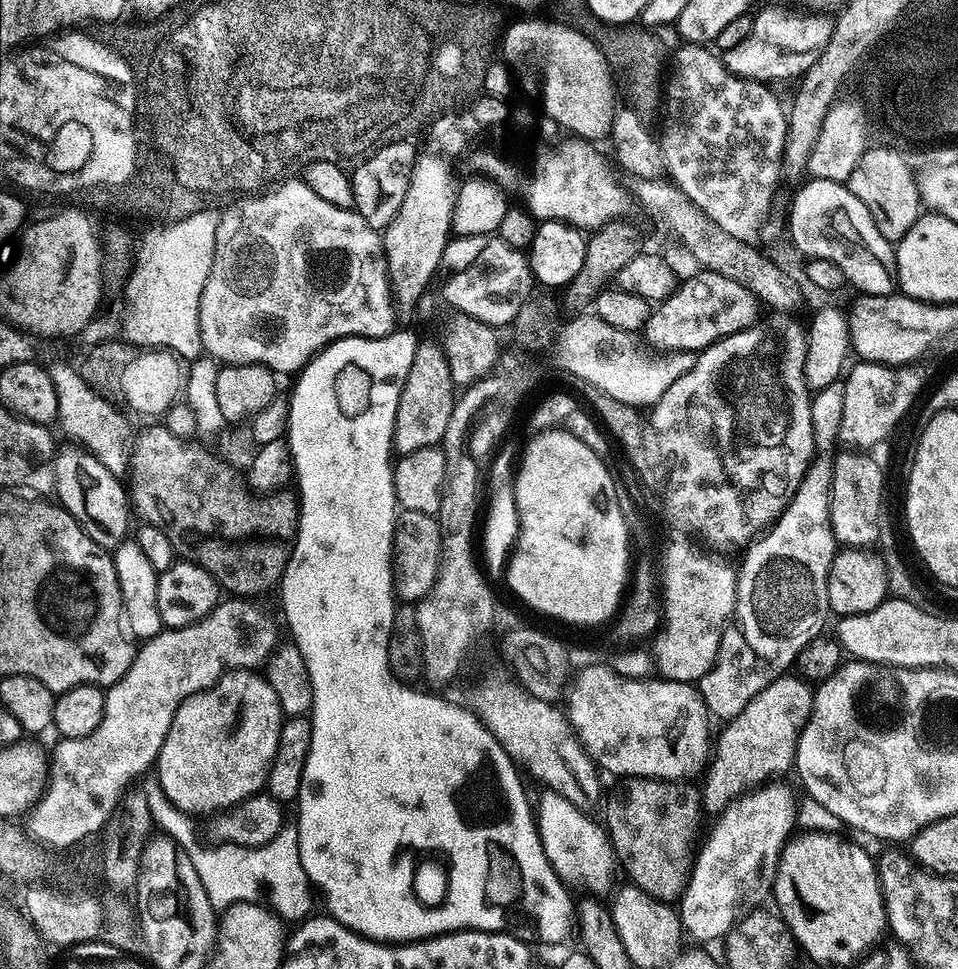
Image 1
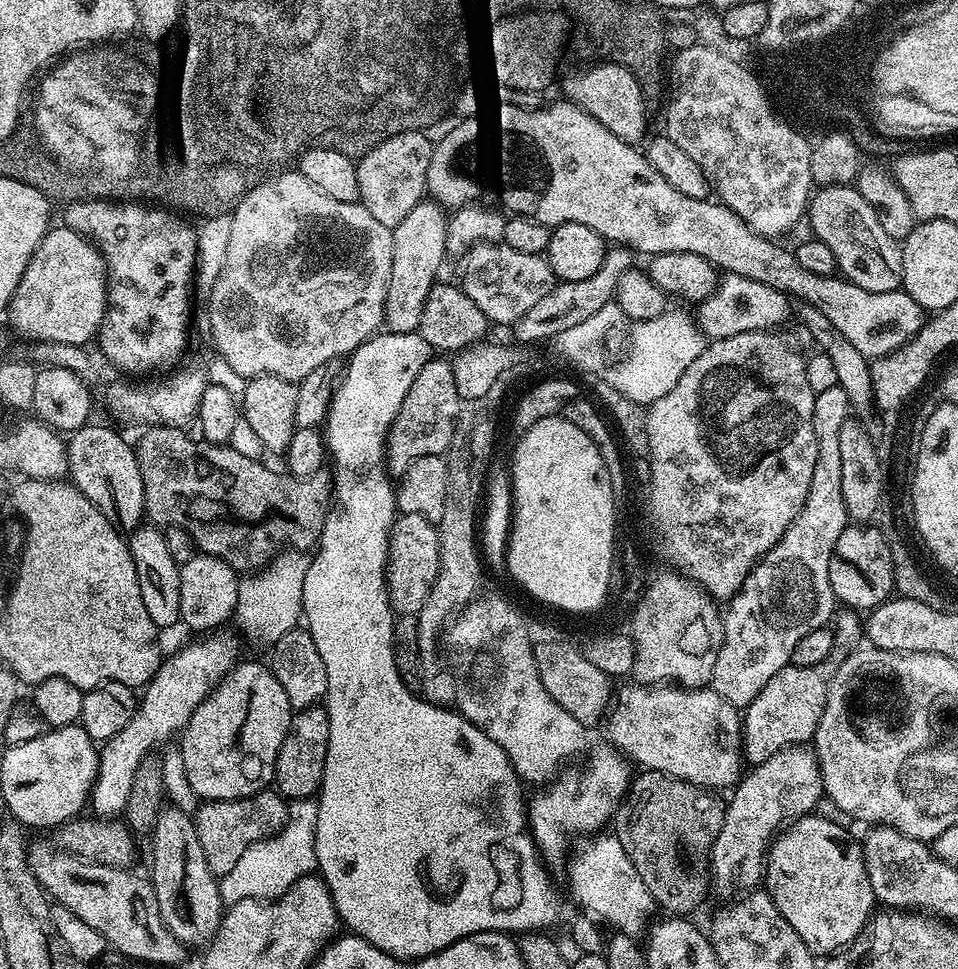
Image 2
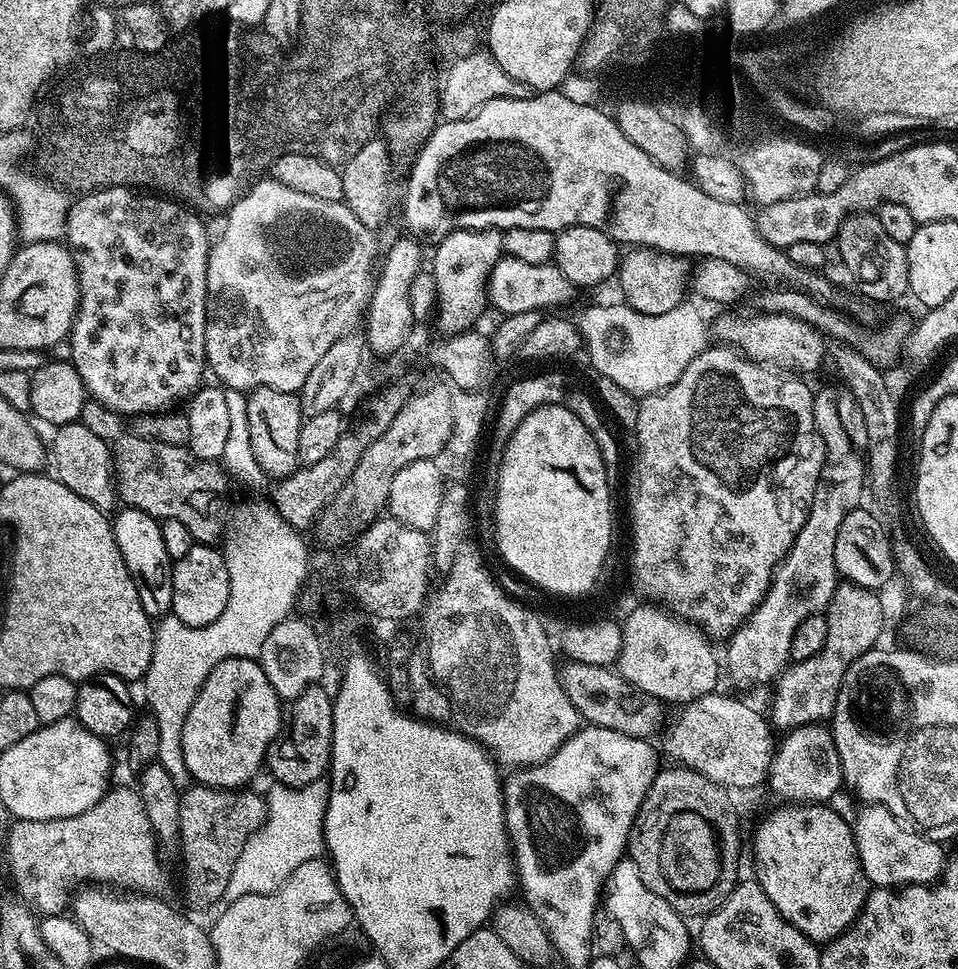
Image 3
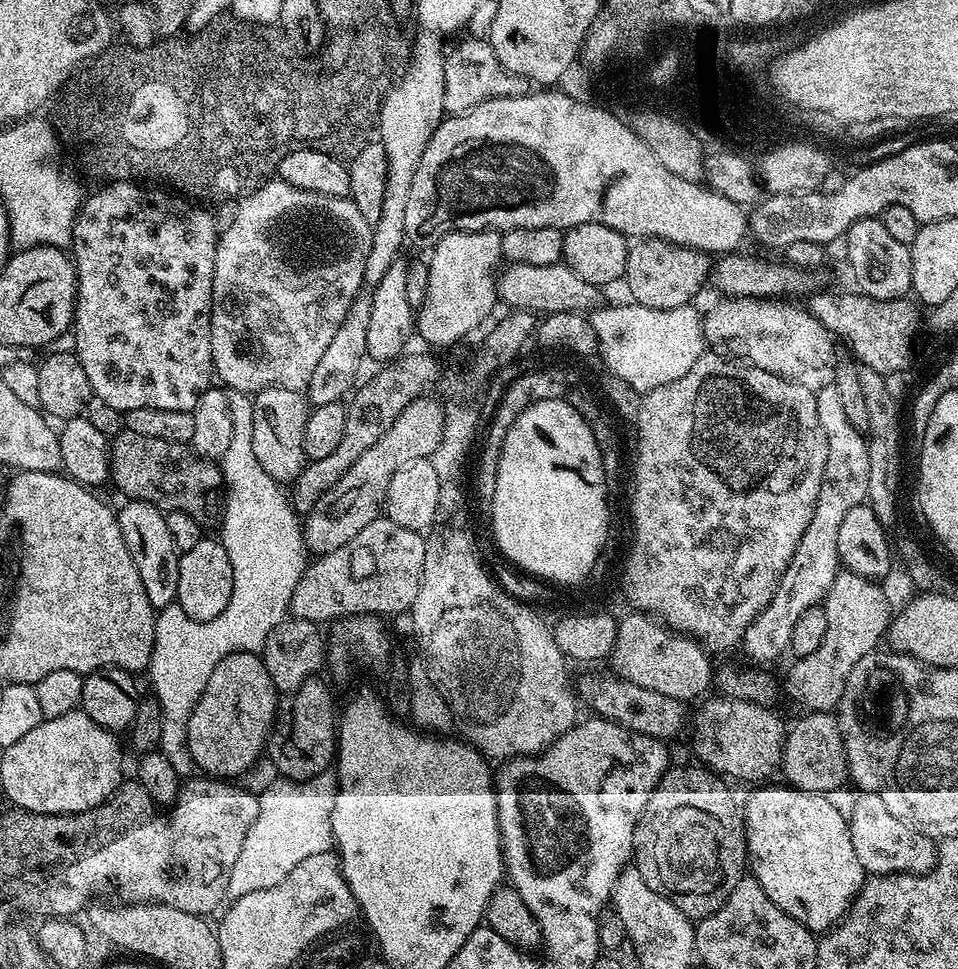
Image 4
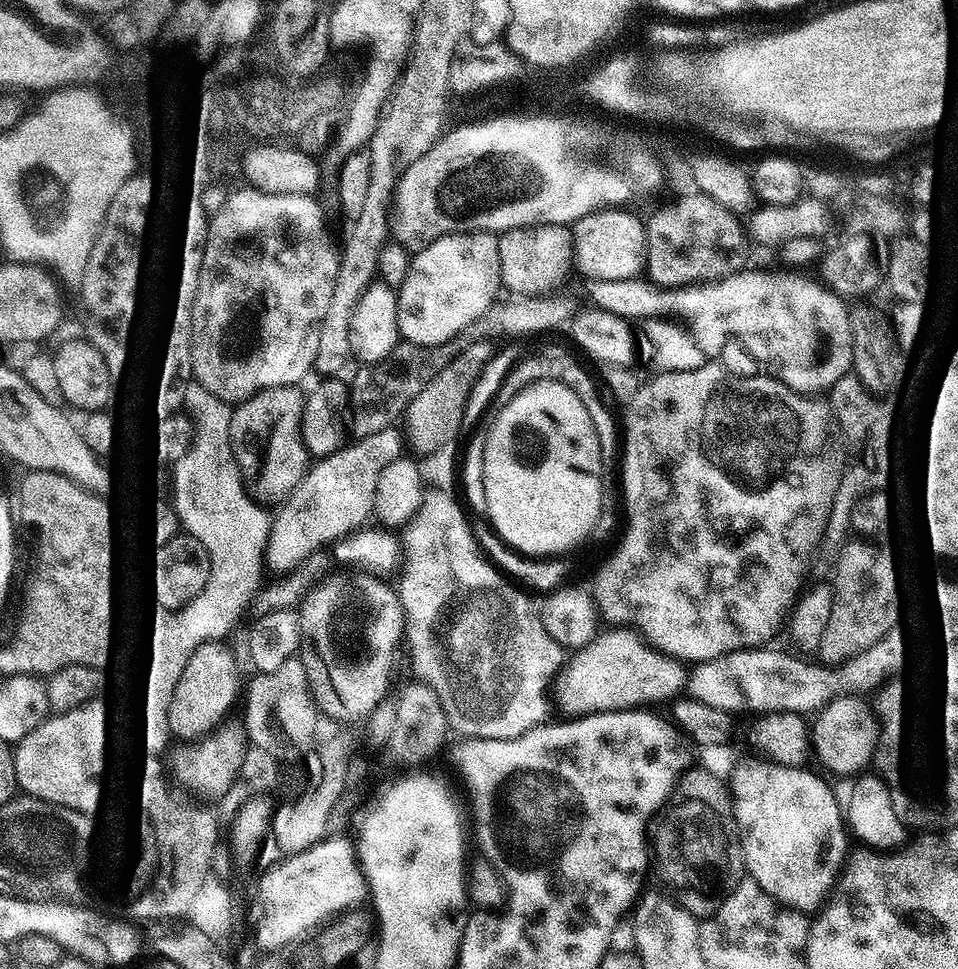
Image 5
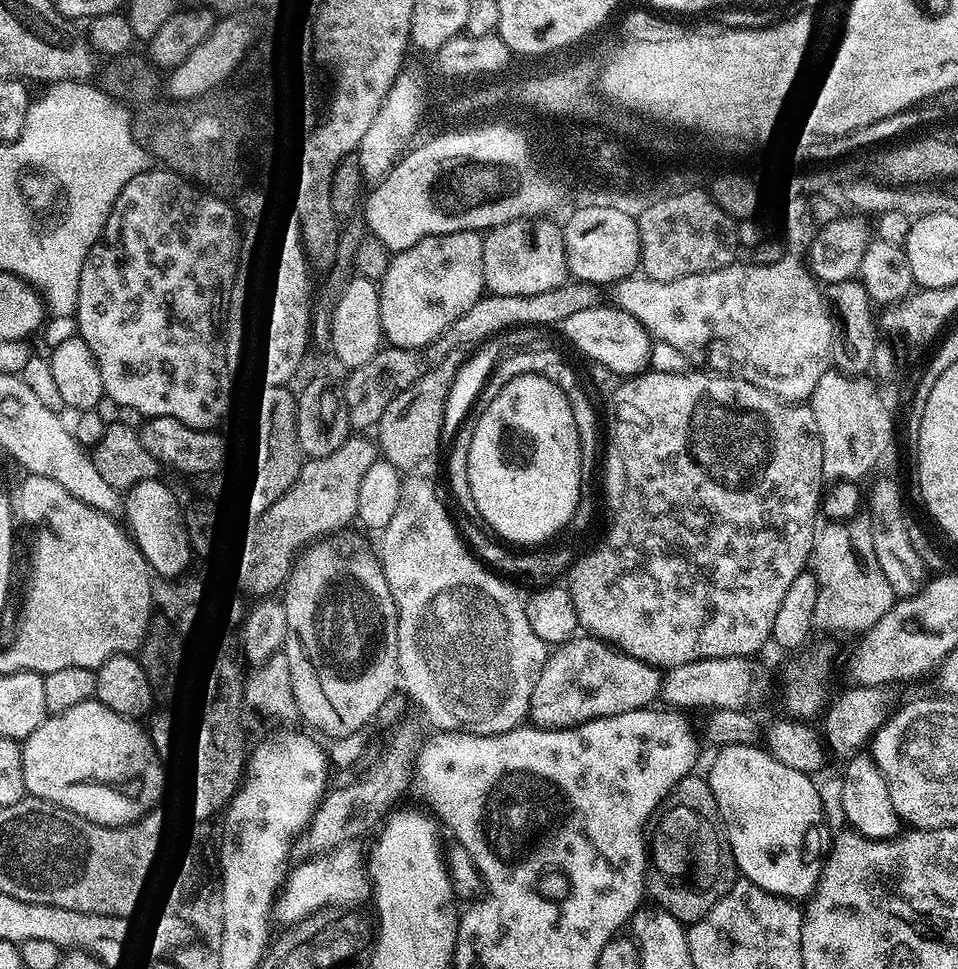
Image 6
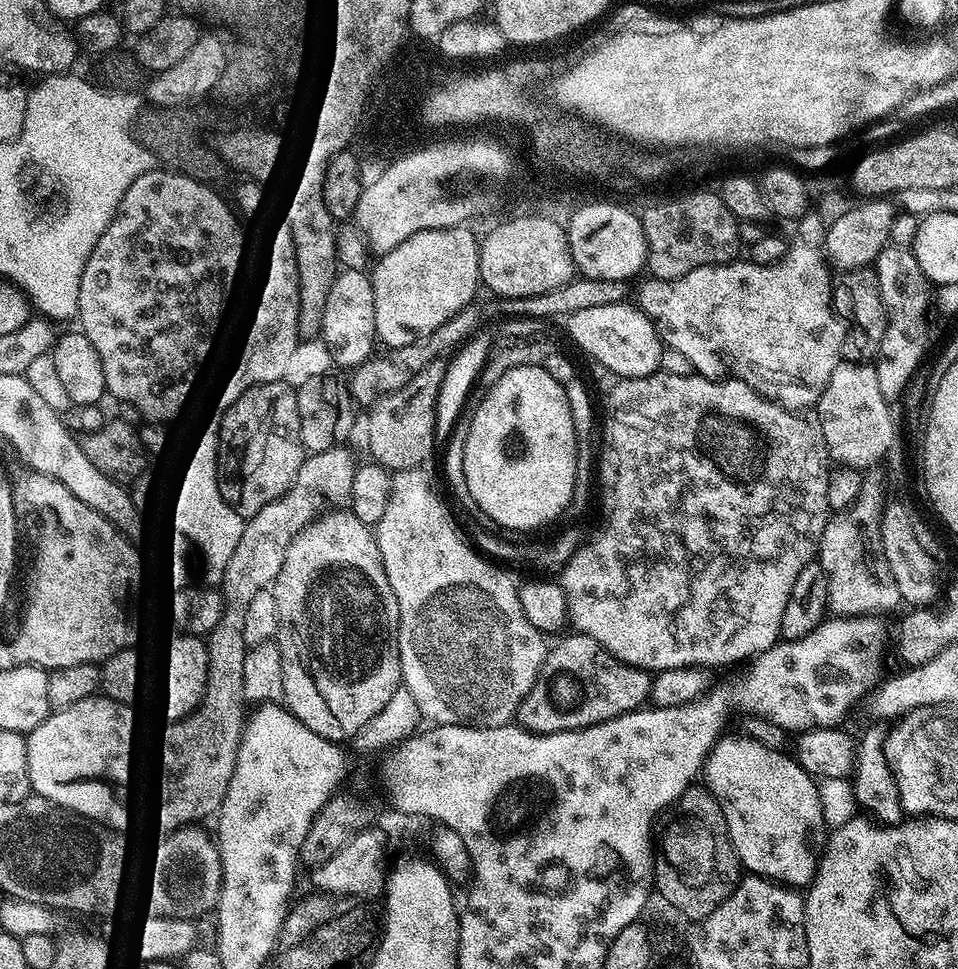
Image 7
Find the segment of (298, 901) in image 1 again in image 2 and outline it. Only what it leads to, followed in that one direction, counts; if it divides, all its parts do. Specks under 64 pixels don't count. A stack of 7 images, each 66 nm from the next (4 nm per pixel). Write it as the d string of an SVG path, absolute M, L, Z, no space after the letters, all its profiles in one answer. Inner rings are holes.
M313 799L291 801L283 827L273 837L251 844L238 862L219 881L220 895L225 903L247 899L276 899L295 884L301 876L313 873L316 867L317 808Z

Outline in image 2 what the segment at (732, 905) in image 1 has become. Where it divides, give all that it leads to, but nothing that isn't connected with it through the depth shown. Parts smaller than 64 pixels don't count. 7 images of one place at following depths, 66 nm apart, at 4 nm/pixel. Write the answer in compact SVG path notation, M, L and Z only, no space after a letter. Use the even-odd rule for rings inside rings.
M811 747L783 748L751 771L735 785L732 801L727 801L724 809L722 830L712 841L710 869L720 888L755 889L756 883L765 879L768 849L774 837L789 822L809 815L824 796L820 763Z

